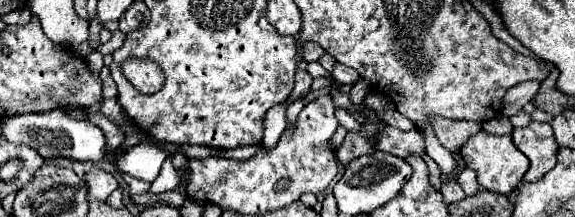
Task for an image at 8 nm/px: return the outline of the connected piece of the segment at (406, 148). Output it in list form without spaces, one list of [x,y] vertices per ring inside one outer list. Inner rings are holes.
[[[385,127],[385,131],[377,137],[377,147],[395,157],[409,159],[411,155],[425,155],[425,135],[413,127],[411,131],[401,131],[395,127]]]

